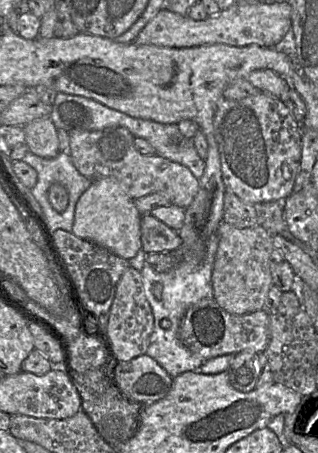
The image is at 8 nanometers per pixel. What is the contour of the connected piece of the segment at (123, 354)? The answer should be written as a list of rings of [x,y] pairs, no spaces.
[[[129,266],[117,284],[105,330],[116,358],[120,361],[130,361],[145,354],[150,344],[153,328],[154,315],[145,295],[141,271]]]

